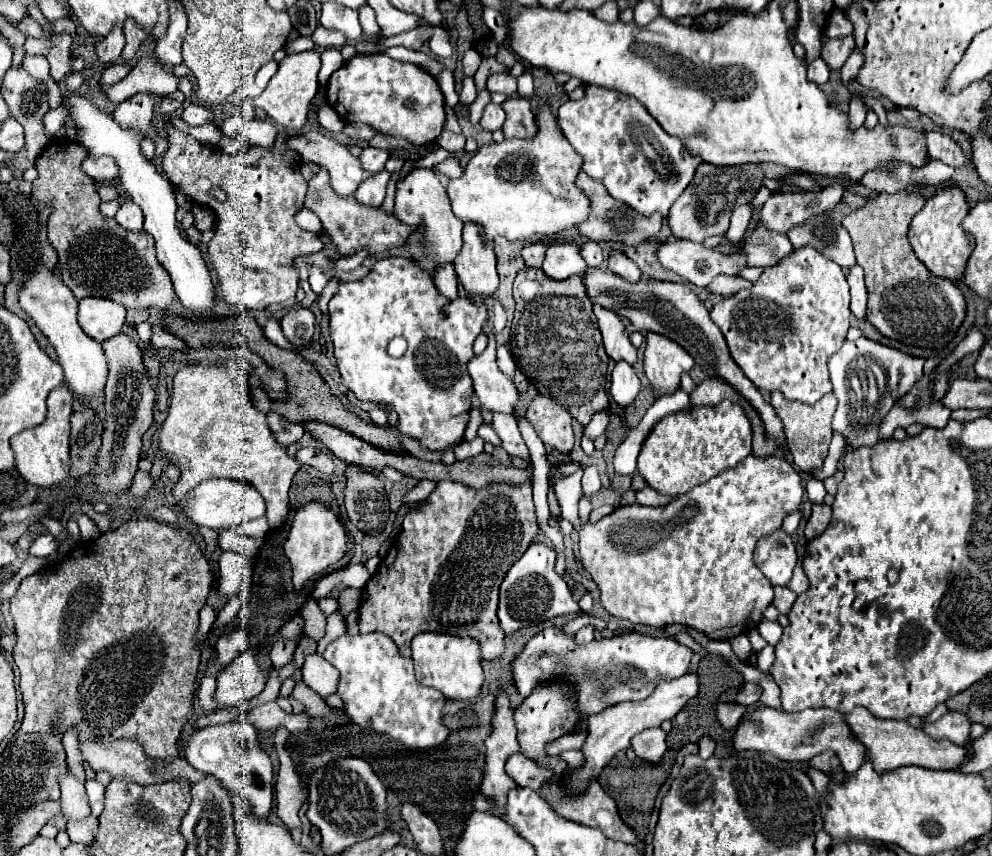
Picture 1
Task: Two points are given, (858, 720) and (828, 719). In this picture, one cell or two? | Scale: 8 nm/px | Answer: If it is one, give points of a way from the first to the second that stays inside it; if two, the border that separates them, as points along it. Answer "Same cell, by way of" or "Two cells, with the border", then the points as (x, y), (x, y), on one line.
Two cells, with the border (845, 715), (846, 722), (848, 723), (850, 730), (854, 733), (854, 736), (866, 747), (867, 759)

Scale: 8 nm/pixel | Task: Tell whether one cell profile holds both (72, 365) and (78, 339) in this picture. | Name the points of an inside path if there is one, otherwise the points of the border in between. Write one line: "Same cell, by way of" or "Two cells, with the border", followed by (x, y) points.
Same cell, by way of (75, 352)

